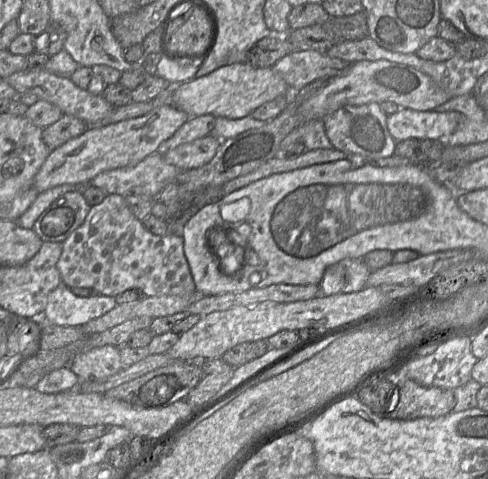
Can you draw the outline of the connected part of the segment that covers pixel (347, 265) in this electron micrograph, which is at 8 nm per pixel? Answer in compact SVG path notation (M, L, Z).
M363 258L342 259L326 269L319 285L320 294L330 296L359 291L366 286L370 273Z

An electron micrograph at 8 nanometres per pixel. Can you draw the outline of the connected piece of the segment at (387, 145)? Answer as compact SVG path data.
M379 103L346 105L325 116L322 121L327 137L335 149L377 159L394 155L396 140L387 128L387 114Z

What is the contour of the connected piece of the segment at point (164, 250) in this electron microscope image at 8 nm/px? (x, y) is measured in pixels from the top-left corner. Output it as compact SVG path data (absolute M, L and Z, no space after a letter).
M108 194L101 203L90 207L84 222L62 242L57 268L67 287L89 288L106 296L115 297L129 289L139 289L149 297L196 294L181 235L152 234L119 194Z

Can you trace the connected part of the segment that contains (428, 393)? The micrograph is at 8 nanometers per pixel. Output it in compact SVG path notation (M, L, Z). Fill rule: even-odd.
M404 374L387 377L393 383L393 394L382 418L413 420L438 418L453 412L455 397L453 389L425 387Z

